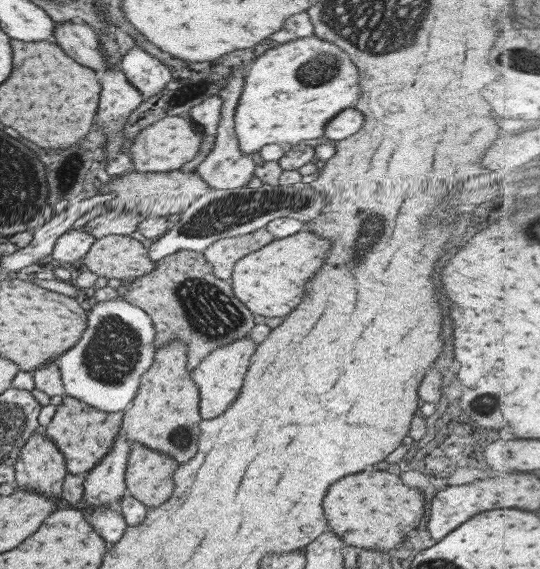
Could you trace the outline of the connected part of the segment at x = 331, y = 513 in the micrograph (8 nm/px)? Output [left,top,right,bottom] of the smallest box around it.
[322,470,424,550]

